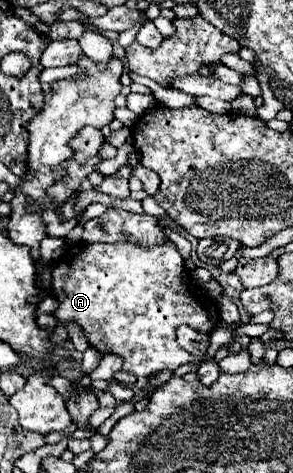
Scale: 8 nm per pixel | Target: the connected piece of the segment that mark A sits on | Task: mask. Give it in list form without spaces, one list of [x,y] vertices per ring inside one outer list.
[[[124,241],[124,243],[94,243],[94,245],[74,245],[72,247],[72,251],[68,251],[64,257],[60,257],[58,261],[56,261],[56,265],[52,267],[52,281],[50,281],[50,289],[52,289],[52,295],[56,297],[56,301],[58,301],[58,309],[52,313],[54,315],[54,319],[58,321],[58,325],[64,325],[64,327],[68,327],[70,323],[76,323],[76,325],[80,325],[80,329],[84,331],[84,335],[86,335],[86,339],[88,339],[88,343],[90,343],[90,347],[94,347],[96,351],[100,351],[102,355],[108,355],[108,353],[114,353],[114,355],[118,355],[118,357],[122,357],[122,369],[124,371],[128,371],[128,373],[134,373],[134,375],[138,375],[138,377],[150,377],[150,375],[154,375],[154,373],[158,373],[158,371],[164,371],[164,369],[176,369],[176,367],[180,367],[180,365],[184,365],[184,363],[190,363],[194,357],[192,357],[192,353],[188,353],[188,351],[184,351],[178,343],[176,343],[176,339],[168,339],[166,337],[166,329],[174,323],[174,321],[180,321],[182,319],[182,323],[186,323],[186,325],[190,325],[194,331],[200,331],[200,333],[204,333],[204,335],[212,335],[214,333],[214,329],[218,327],[218,303],[214,301],[214,307],[212,307],[212,299],[200,289],[200,285],[194,285],[194,281],[192,281],[192,277],[190,277],[190,271],[184,267],[184,261],[182,261],[182,257],[180,257],[180,253],[176,251],[176,247],[174,247],[174,243],[166,243],[166,245],[160,245],[160,247],[150,247],[150,249],[144,249],[144,247],[136,247],[136,245],[132,245],[130,241]]]

